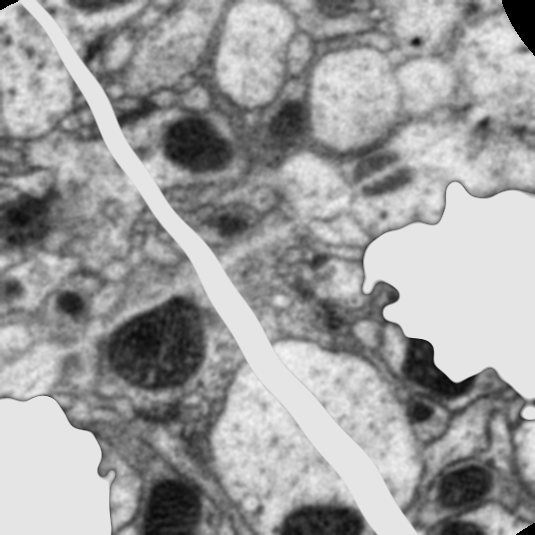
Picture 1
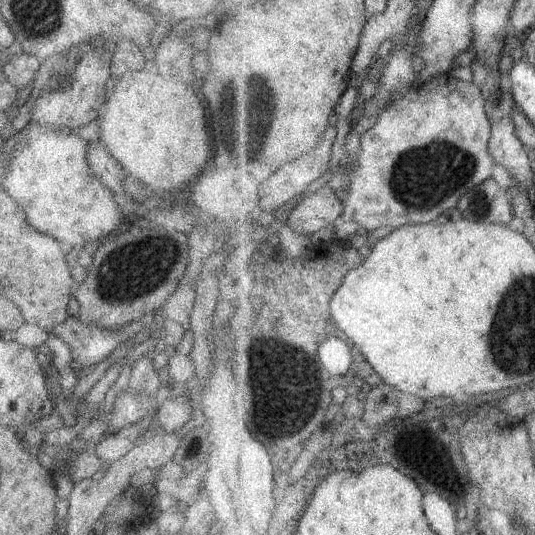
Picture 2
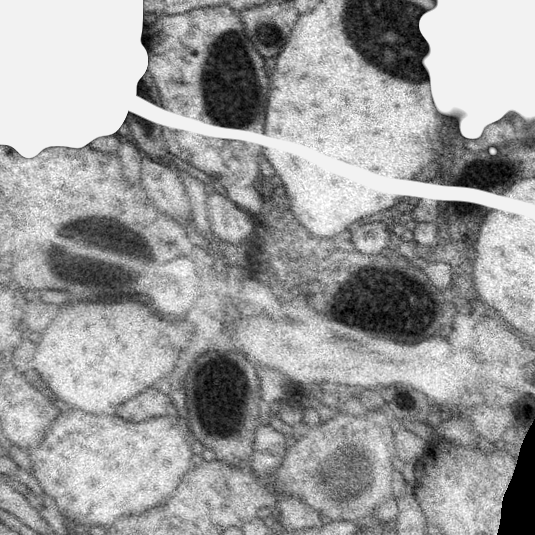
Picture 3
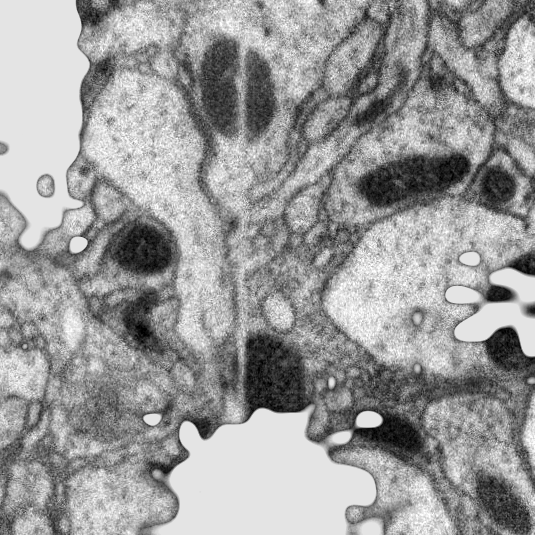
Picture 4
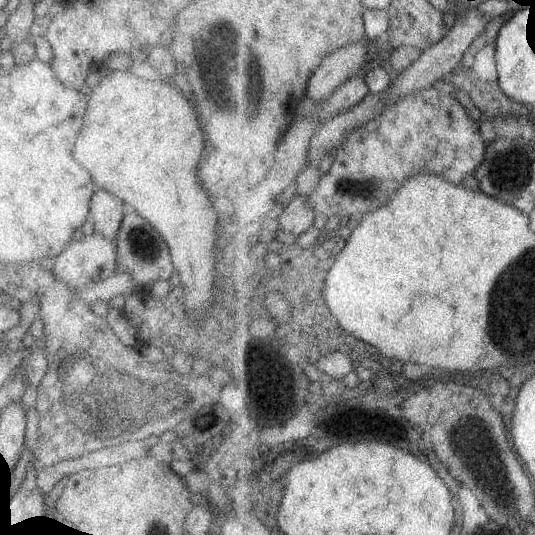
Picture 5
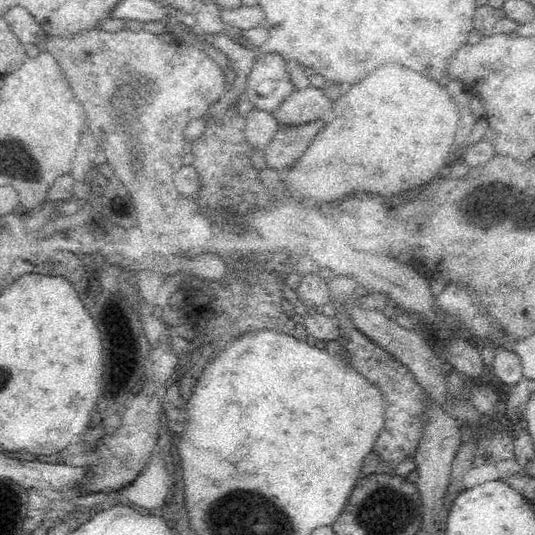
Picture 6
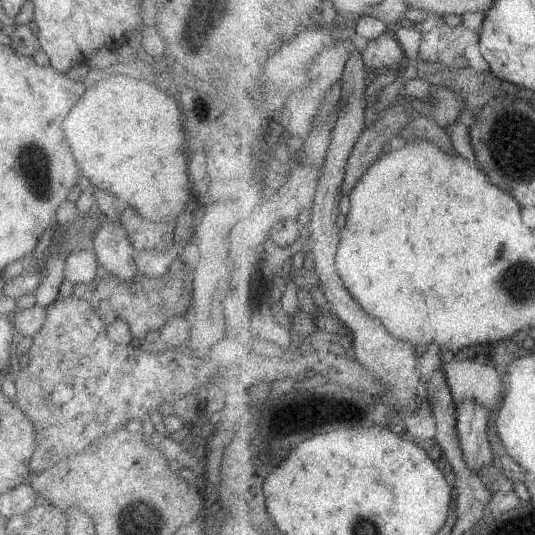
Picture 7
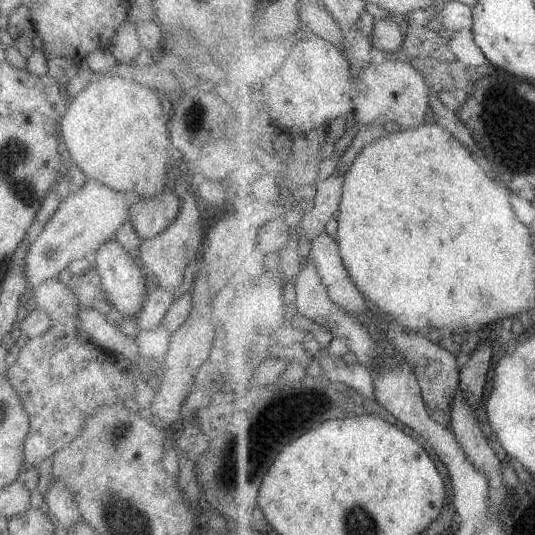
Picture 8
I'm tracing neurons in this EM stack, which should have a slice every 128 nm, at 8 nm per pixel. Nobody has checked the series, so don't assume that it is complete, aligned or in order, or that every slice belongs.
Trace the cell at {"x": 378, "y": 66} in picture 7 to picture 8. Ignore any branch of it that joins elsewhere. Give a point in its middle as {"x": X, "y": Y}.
{"x": 390, "y": 33}

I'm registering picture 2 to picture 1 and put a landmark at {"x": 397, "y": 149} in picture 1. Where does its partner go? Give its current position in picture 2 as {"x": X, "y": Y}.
{"x": 228, "y": 109}

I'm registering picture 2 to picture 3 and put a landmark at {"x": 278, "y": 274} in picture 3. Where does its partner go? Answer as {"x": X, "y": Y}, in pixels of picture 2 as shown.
{"x": 274, "y": 278}

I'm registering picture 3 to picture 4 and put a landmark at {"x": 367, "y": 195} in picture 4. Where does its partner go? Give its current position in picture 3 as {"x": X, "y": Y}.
{"x": 228, "y": 155}

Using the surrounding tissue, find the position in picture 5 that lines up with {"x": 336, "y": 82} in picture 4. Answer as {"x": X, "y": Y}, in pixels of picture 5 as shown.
{"x": 336, "y": 82}

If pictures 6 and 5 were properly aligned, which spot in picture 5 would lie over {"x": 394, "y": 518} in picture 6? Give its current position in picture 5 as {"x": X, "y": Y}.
{"x": 521, "y": 147}

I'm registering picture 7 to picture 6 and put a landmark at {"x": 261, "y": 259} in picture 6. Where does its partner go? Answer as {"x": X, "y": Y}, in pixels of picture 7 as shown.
{"x": 259, "y": 274}

